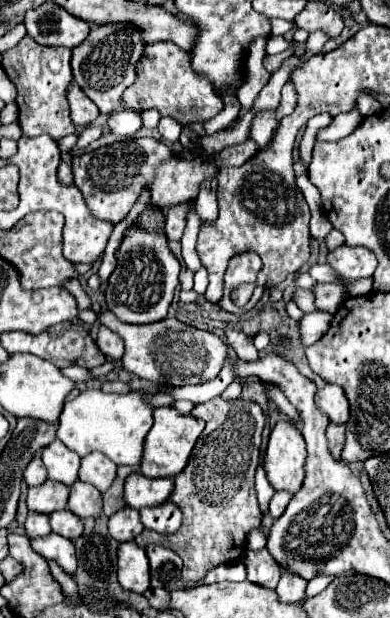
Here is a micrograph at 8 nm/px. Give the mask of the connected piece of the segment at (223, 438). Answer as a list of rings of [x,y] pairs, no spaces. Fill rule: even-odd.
[[[221,396],[211,398],[203,404],[195,404],[191,410],[191,416],[205,420],[205,430],[201,438],[197,440],[197,446],[193,448],[193,454],[189,458],[189,464],[181,474],[173,478],[175,490],[171,494],[171,502],[183,510],[183,524],[175,534],[159,534],[151,530],[143,530],[135,542],[139,546],[149,546],[149,544],[161,544],[169,550],[175,550],[183,558],[183,580],[187,584],[197,584],[205,578],[205,574],[225,562],[233,562],[241,558],[241,546],[245,548],[247,534],[251,528],[261,524],[261,510],[257,504],[257,494],[255,494],[255,468],[259,464],[261,456],[261,432],[265,426],[265,416],[263,410],[257,402],[253,400],[223,400]]]

